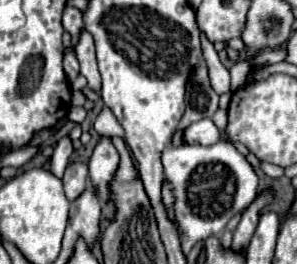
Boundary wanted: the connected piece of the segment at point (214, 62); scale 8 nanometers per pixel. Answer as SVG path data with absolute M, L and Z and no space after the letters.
M201 31L201 47L203 47L205 63L207 63L207 67L209 67L209 79L211 79L213 89L215 89L219 95L231 93L231 73L229 73L229 69L219 61L213 43L209 43L209 39L205 39L203 31Z

